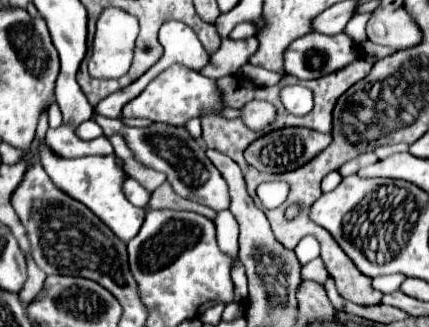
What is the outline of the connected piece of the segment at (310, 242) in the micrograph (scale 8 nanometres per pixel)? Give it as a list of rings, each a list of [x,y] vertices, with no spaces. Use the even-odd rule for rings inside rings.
[[[305,237],[297,247],[295,247],[295,253],[299,257],[299,261],[305,265],[309,263],[311,259],[319,257],[319,241],[315,237]]]

